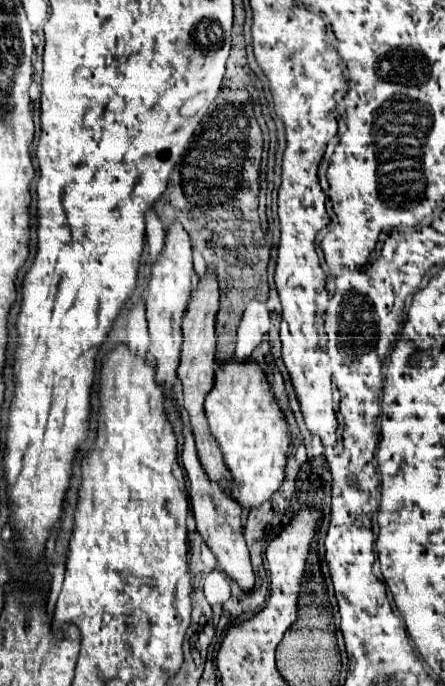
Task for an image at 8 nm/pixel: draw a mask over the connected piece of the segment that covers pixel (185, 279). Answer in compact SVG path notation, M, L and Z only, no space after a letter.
M176 222L172 228L166 230L164 248L152 266L152 276L148 282L148 294L146 294L146 320L148 320L148 332L150 332L150 354L156 360L156 380L164 384L166 388L172 388L176 382L176 368L182 348L182 316L186 310L186 304L192 294L192 278L194 278L194 266L192 266L192 246L190 236L184 232L182 224Z

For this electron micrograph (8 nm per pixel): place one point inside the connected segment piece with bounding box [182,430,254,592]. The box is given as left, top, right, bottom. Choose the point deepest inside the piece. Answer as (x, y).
(217, 516)

